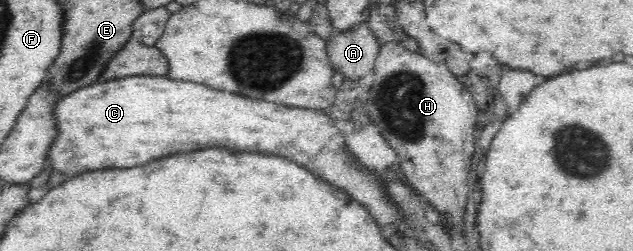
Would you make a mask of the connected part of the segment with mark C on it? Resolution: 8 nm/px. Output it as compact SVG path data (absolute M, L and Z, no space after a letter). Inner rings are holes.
M140 75L84 86L74 94L59 98L53 112L58 134L48 148L48 156L43 165L60 174L74 176L90 170L132 168L136 164L144 164L152 158L160 158L172 152L198 150L204 146L220 144L236 150L274 152L292 158L294 162L312 170L316 176L344 188L352 198L366 204L378 224L386 224L394 218L401 219L395 206L381 192L381 184L371 176L372 169L368 169L360 160L353 160L355 155L349 156L343 134L331 123L329 116L324 116L315 109L287 107L260 99L244 98L222 90L198 86L194 82L178 82L167 76Z

